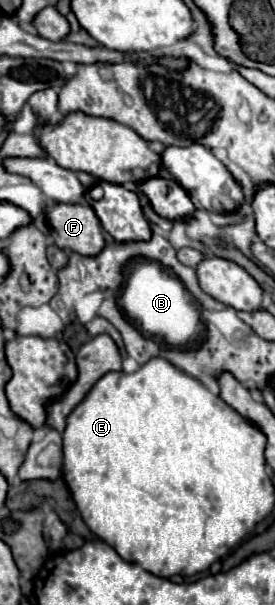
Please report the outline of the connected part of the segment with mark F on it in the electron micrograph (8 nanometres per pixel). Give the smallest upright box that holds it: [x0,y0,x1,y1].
[47,203,105,255]

